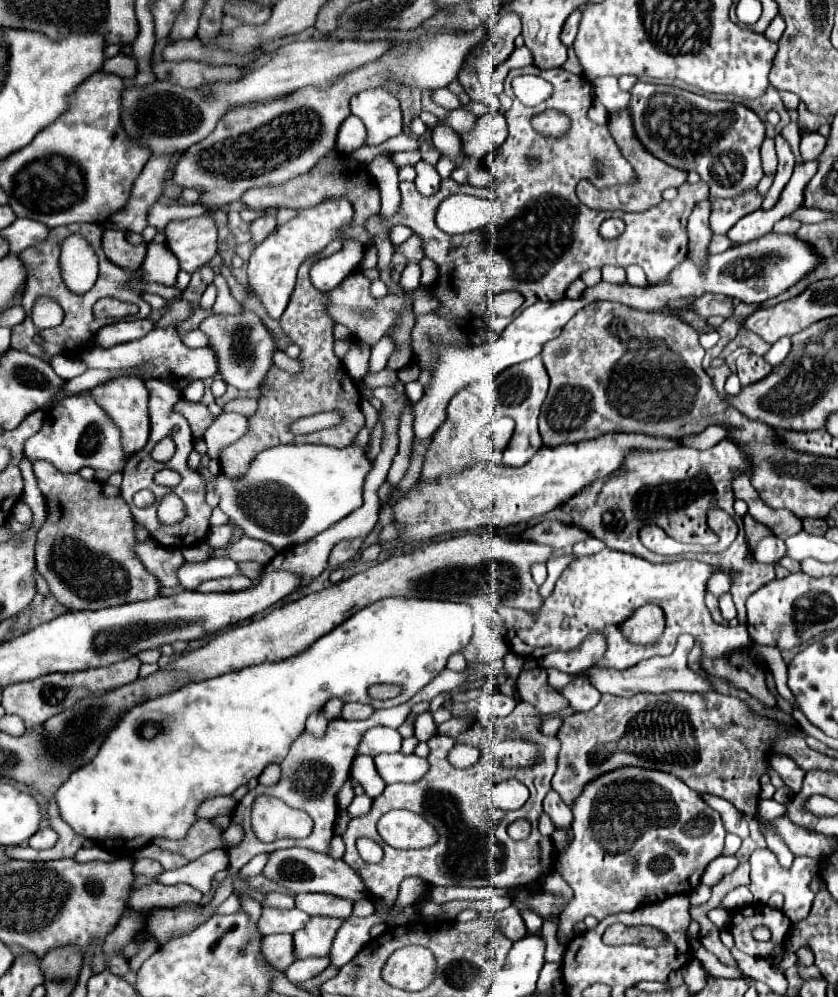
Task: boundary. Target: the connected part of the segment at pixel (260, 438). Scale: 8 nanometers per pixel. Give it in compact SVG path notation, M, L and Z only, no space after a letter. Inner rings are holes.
M334 239L322 253L318 253L318 257L306 259L300 265L294 293L290 297L290 303L288 303L284 315L280 317L282 331L292 339L294 345L300 347L300 355L296 359L300 363L300 371L288 373L288 371L280 369L278 365L270 367L270 371L264 379L264 389L260 391L258 409L254 415L248 417L248 431L236 443L226 445L220 451L220 465L226 475L238 477L238 473L242 473L242 469L246 469L246 465L262 449L282 445L282 443L316 443L316 445L332 445L338 449L348 447L354 441L356 433L364 427L364 415L360 411L360 393L356 389L356 383L350 379L350 375L342 367L340 359L332 351L334 321L330 321L330 317L326 315L326 301L324 301L322 293L310 283L310 275L308 275L312 263L316 259L334 255L340 249L342 249L342 241ZM332 409L344 411L342 425L338 425L334 429L326 429L326 431L316 431L310 435L294 435L290 431L290 425L296 419L310 417L310 415L316 415L322 411L332 411Z

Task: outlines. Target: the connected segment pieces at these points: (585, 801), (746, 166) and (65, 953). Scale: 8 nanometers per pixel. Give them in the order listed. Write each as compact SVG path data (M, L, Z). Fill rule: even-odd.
M618 767L610 773L588 781L580 795L572 801L572 843L558 855L556 869L564 881L572 887L574 899L562 911L562 921L556 933L558 943L574 937L574 927L586 915L598 921L620 911L634 911L644 903L664 901L672 895L690 895L700 883L706 865L722 853L724 825L714 809L700 801L698 791L690 789L672 773L642 767Z
M638 81L630 89L630 119L634 135L646 151L676 169L696 171L708 183L714 197L736 197L758 185L764 175L760 165L764 123L740 103L712 101L678 87Z
M78 947L54 949L40 961L40 969L46 981L76 981L82 969L82 955Z

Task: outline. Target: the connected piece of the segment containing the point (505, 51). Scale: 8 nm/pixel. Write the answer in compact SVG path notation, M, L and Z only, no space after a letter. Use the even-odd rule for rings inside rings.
M500 11L500 21L488 37L479 45L476 57L468 63L478 73L492 73L500 63L504 63L514 53L514 39L522 31L522 21L518 13Z

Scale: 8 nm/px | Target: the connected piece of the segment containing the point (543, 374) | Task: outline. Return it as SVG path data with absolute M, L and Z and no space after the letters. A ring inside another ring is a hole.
M534 357L528 359L524 363L512 365L510 369L502 371L496 379L498 383L498 401L502 405L502 413L510 419L514 419L516 429L514 429L514 437L510 441L510 445L504 451L502 463L504 465L524 465L526 461L530 461L530 457L542 447L542 439L538 433L538 413L540 413L540 405L546 399L548 393L548 385L550 385L550 377L548 371L542 363L542 357Z

